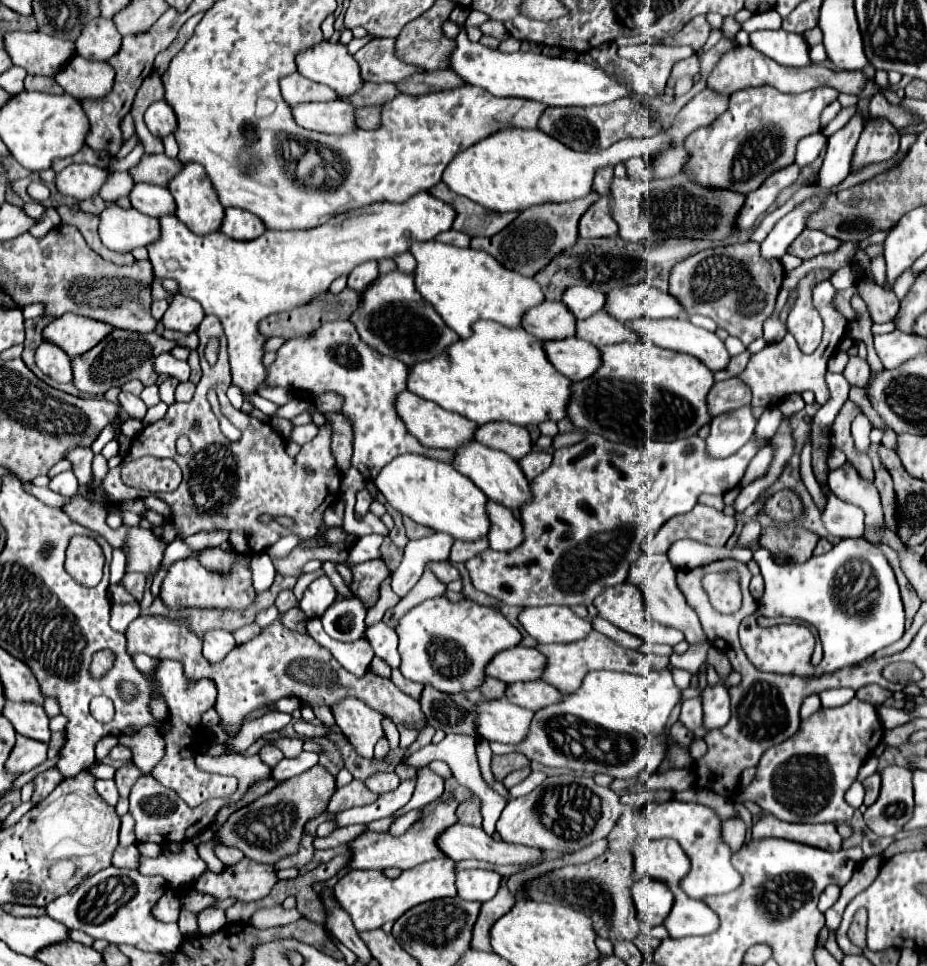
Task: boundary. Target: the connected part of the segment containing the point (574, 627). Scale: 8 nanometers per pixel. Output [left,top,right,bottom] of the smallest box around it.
[519,605,593,643]

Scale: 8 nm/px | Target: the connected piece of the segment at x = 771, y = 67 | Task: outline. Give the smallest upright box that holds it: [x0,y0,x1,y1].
[707,47,867,97]

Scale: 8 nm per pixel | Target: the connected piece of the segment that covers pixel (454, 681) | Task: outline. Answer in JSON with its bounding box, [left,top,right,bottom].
[397,597,523,693]

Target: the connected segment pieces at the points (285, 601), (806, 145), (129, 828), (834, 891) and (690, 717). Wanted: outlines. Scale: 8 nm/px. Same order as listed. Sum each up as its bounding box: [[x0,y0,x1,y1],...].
[[277,589,297,613],[795,133,827,167],[119,815,137,847],[819,885,841,913],[679,697,709,739]]

